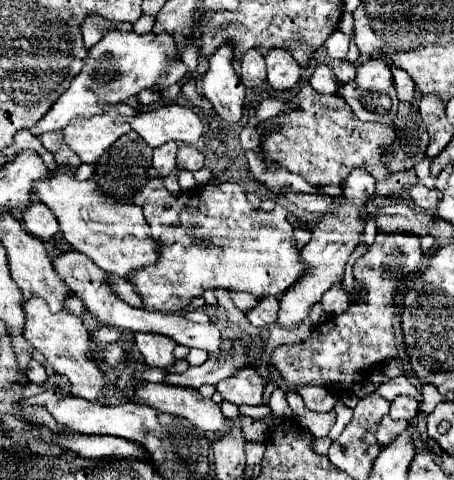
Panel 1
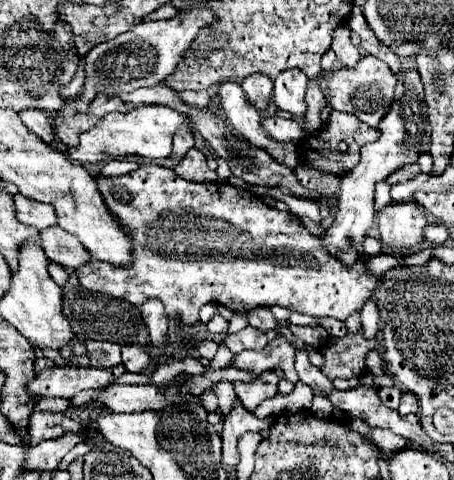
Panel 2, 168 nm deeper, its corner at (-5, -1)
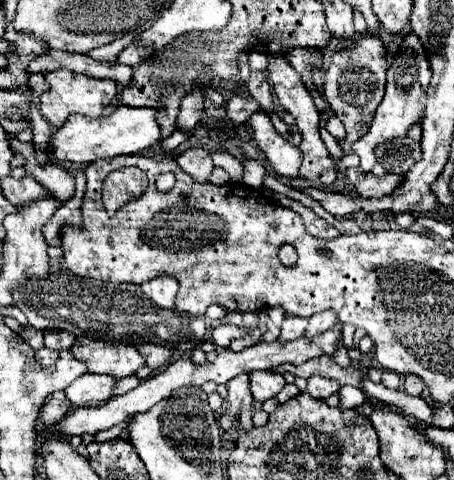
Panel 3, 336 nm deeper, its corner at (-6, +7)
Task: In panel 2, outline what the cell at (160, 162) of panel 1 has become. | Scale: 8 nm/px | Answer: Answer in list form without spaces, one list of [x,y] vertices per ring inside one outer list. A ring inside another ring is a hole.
[[[178,128],[174,134],[174,148],[172,148],[172,158],[182,158],[186,152],[194,146],[194,134],[190,128]]]

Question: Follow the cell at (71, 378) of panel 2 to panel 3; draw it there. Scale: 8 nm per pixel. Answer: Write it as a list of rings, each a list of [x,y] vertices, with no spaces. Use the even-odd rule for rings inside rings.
[[[77,338],[71,354],[87,366],[91,374],[111,374],[115,378],[131,376],[145,366],[145,360],[135,346],[111,346],[89,338]]]

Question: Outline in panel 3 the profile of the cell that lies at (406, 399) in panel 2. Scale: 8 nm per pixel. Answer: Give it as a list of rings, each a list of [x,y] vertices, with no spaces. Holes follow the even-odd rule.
[[[405,376],[405,392],[411,396],[421,396],[423,394],[423,382],[417,376]]]

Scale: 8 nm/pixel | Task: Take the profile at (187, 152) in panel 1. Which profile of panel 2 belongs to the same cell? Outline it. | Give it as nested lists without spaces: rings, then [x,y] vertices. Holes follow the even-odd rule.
[[[192,148],[176,166],[174,166],[174,172],[184,178],[184,180],[190,180],[190,182],[214,182],[216,180],[216,172],[208,168],[206,164],[206,156]]]

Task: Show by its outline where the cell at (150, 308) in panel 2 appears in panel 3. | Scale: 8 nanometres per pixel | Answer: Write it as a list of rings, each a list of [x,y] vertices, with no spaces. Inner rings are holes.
[[[159,276],[155,280],[149,280],[141,286],[141,292],[153,300],[159,308],[173,308],[173,302],[175,302],[175,294],[177,294],[177,280],[171,278],[171,276]]]

